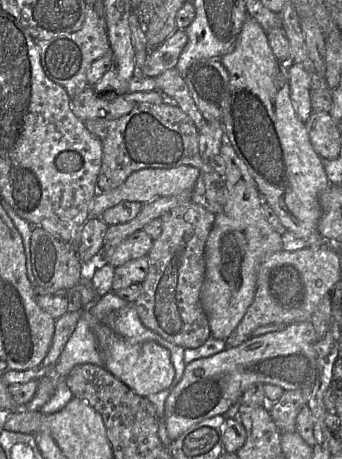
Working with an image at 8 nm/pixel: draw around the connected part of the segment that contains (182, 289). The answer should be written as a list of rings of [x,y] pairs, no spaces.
[[[191,201],[170,209],[160,219],[162,232],[153,240],[148,254],[148,273],[133,305],[145,327],[172,344],[185,349],[197,348],[211,336],[200,289],[205,278],[205,244],[215,214]]]

